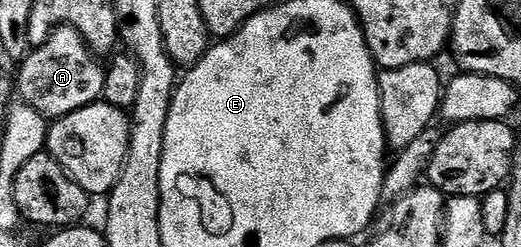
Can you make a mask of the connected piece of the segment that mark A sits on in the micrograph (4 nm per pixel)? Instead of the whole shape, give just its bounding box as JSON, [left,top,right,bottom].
[17,26,104,120]

